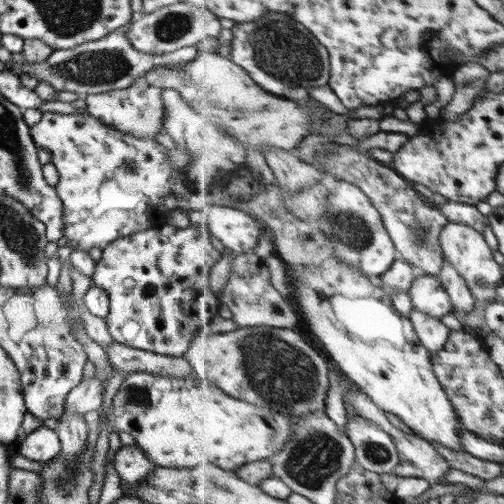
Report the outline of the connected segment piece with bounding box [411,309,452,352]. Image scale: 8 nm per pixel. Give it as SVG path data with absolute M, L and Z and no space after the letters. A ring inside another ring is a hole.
M415 309L411 314L411 319L414 321L423 344L431 352L444 351L448 341L450 341L452 330L440 318Z

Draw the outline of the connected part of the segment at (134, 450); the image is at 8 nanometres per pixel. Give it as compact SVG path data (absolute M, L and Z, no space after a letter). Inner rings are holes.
M122 445L113 452L111 462L121 478L124 497L136 497L131 494L131 488L141 480L147 479L147 476L156 468L138 445Z

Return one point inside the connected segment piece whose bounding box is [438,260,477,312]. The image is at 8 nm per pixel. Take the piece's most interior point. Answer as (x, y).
(463, 298)

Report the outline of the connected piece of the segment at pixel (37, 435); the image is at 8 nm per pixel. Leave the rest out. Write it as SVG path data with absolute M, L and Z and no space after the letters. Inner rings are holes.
M42 425L34 429L30 434L27 434L26 439L20 444L19 453L24 458L48 463L60 451L61 442L57 431Z

